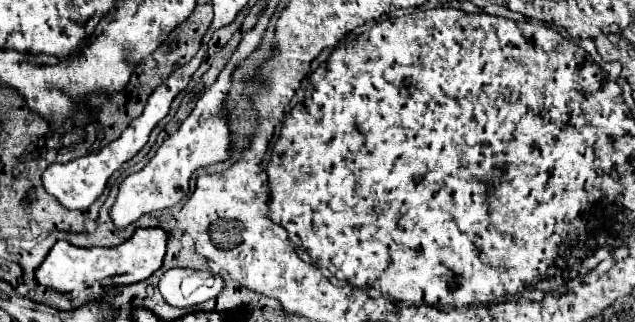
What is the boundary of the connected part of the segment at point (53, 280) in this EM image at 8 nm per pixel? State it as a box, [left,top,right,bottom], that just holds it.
[34,229,166,293]

